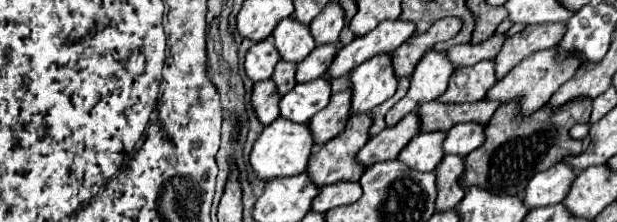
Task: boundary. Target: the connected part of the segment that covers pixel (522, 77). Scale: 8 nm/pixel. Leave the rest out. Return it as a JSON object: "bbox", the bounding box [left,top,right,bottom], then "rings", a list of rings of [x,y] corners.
{"bbox":[487,47,581,115],"rings":[[[549,47],[549,49],[541,49],[535,51],[533,55],[529,55],[527,59],[523,59],[517,67],[511,69],[511,73],[503,79],[499,79],[487,93],[487,99],[497,99],[497,101],[511,101],[515,97],[521,97],[521,113],[529,115],[533,111],[537,111],[539,107],[543,107],[551,95],[567,81],[573,77],[573,73],[579,69],[581,59],[577,53],[567,55],[563,61],[557,61],[557,47]]]}

